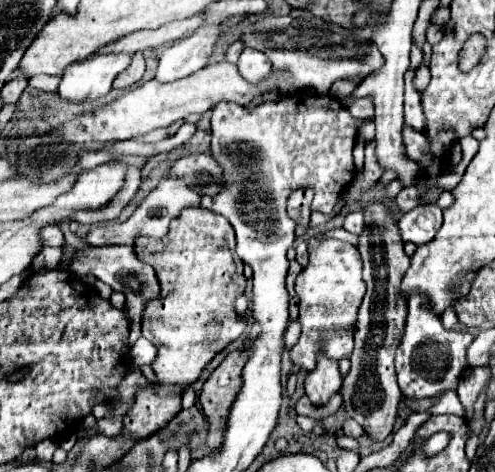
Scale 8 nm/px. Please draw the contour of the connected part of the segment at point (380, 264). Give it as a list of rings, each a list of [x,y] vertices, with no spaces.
[[[371,202],[363,214],[365,214],[365,230],[363,234],[359,234],[359,252],[363,258],[363,278],[367,282],[367,294],[359,308],[359,318],[357,318],[357,328],[355,328],[355,350],[349,358],[351,370],[343,378],[341,396],[343,396],[343,408],[347,416],[359,422],[373,440],[385,440],[393,430],[397,404],[403,396],[397,384],[393,362],[395,362],[395,352],[405,332],[405,318],[407,318],[407,300],[403,300],[401,296],[401,280],[405,272],[409,270],[411,262],[409,262],[409,256],[403,252],[403,240],[399,238],[399,232],[395,230],[395,218],[389,214],[389,210],[381,202]]]

